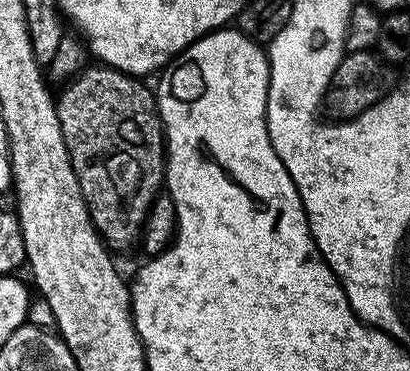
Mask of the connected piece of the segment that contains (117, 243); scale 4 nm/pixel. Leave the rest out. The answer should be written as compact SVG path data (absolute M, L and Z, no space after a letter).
M97 63L82 69L72 78L55 101L63 143L67 143L71 167L75 167L89 218L101 234L102 241L114 250L125 249L140 238L145 216L162 192L165 180L165 131L161 127L154 90L145 84L144 80Z

